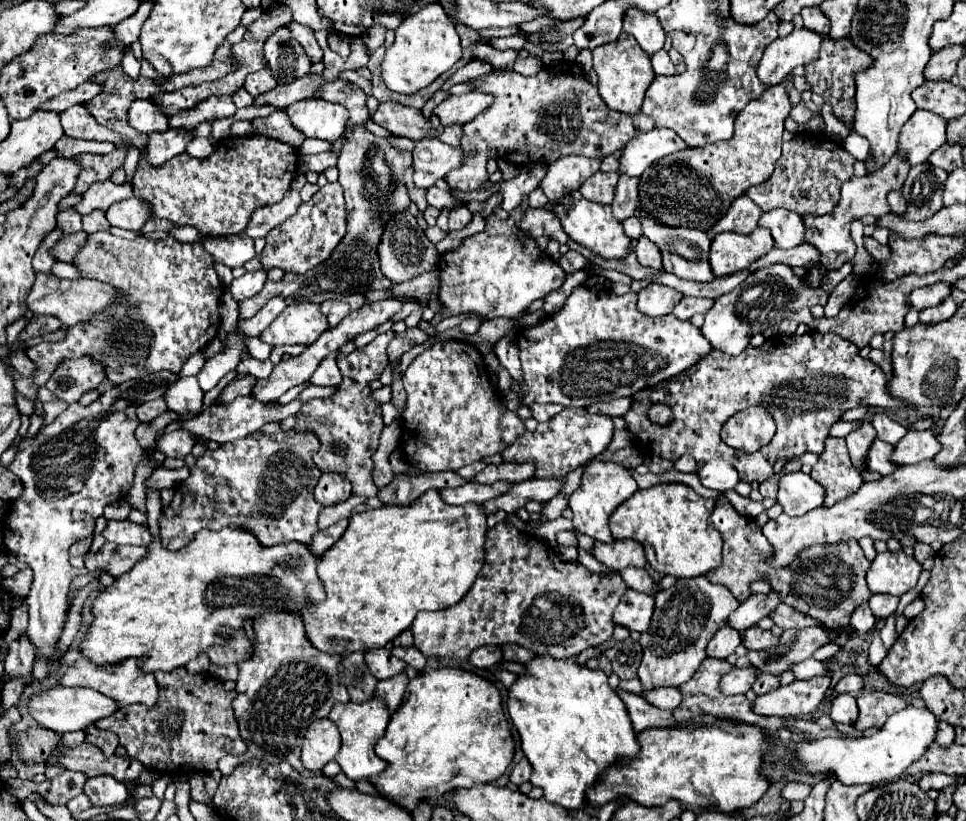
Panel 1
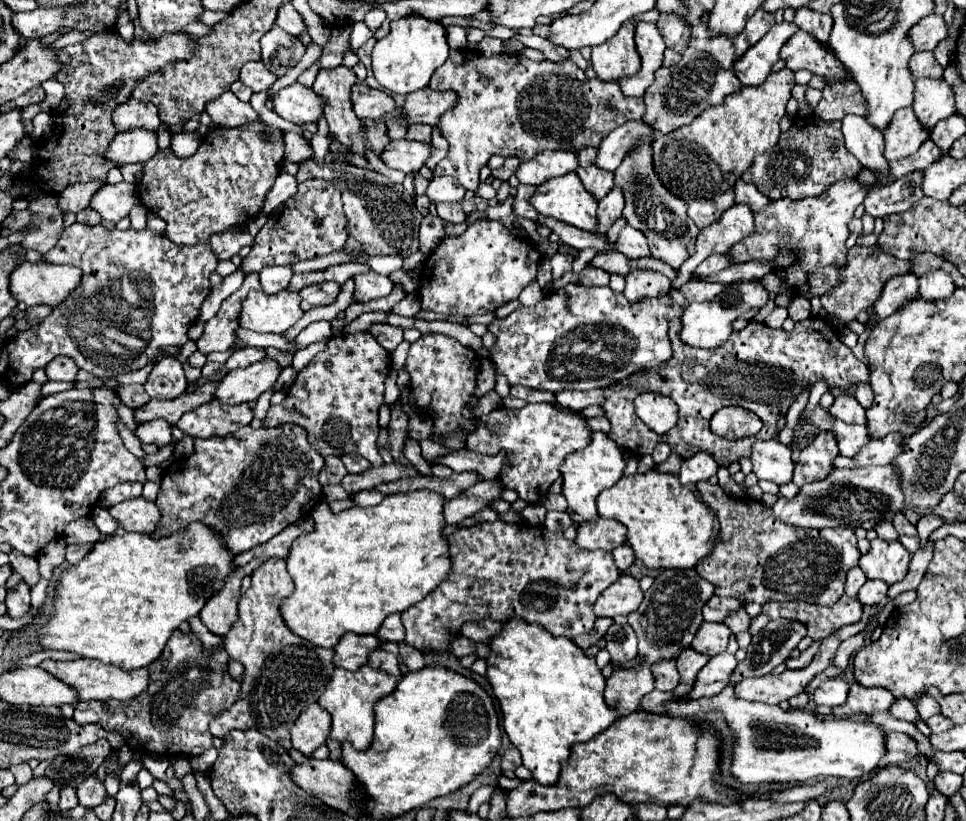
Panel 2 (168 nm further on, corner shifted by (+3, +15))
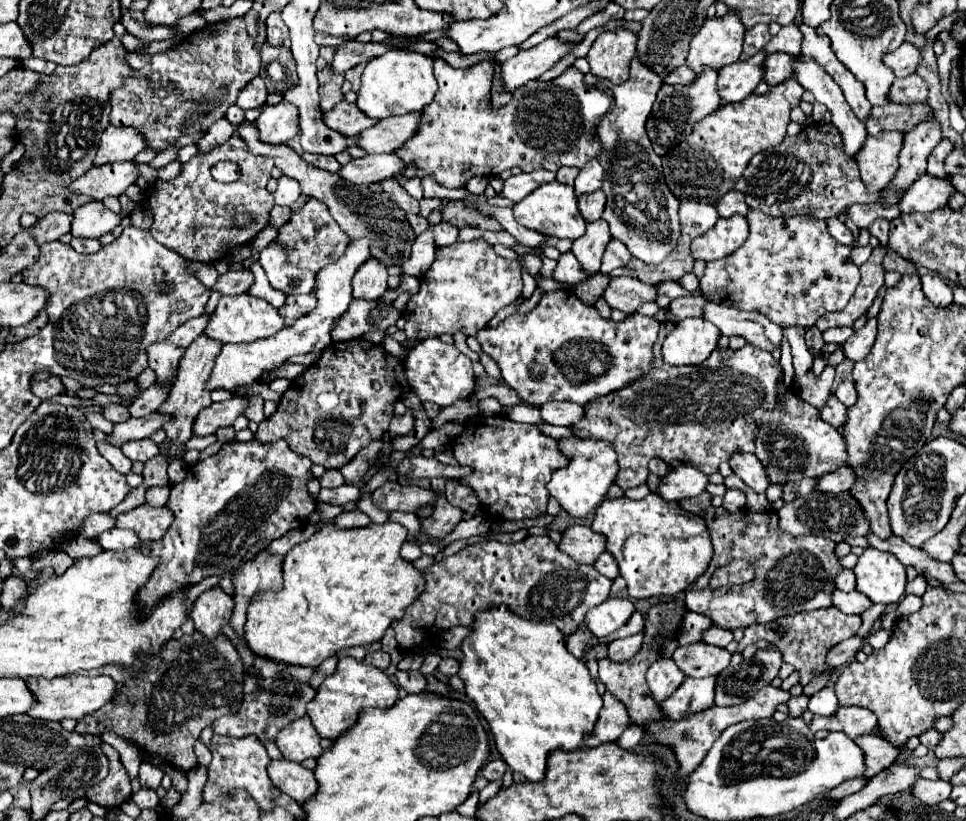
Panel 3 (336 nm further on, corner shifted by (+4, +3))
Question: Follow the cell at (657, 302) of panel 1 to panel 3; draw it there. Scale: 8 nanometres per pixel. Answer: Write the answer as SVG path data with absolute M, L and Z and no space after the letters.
M620 276L610 280L602 296L610 308L622 310L626 314L634 314L640 304L656 300L656 286L644 284L636 278Z

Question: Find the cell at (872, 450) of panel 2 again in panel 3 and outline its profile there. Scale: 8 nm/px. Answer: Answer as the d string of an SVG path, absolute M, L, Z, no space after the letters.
M836 468L834 472L830 474L824 474L818 484L816 484L816 490L820 492L846 492L852 488L854 484L854 472L852 468Z

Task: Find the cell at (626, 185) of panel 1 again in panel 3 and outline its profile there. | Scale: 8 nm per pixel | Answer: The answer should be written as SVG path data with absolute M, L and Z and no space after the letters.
M596 220L592 224L586 226L586 234L580 236L574 246L572 246L572 254L576 256L576 260L580 262L580 266L584 268L586 276L594 276L600 270L600 260L602 260L602 252L606 248L606 244L612 240L608 224L604 224L604 220Z

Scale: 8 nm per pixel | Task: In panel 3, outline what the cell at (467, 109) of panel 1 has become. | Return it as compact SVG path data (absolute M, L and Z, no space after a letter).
M412 112L408 116L390 116L374 124L372 128L360 132L356 144L368 154L376 152L394 152L398 150L410 136L416 132L420 124L420 112Z

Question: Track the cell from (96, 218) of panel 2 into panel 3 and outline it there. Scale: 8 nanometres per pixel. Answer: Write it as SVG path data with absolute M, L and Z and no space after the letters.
M72 238L70 246L80 254L92 254L92 252L98 252L102 248L100 242L92 240L92 238Z

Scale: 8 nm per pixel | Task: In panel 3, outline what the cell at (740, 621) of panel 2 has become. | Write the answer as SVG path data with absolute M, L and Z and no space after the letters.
M712 626L712 628L704 630L702 642L724 648L728 642L732 642L732 632L728 632L728 630L724 630L724 628L714 628L714 626Z

